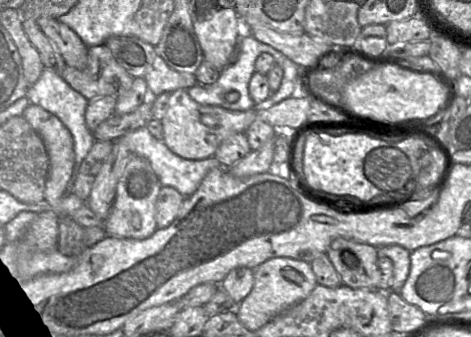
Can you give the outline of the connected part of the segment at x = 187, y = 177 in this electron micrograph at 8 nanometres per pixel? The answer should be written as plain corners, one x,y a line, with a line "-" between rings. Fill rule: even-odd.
140,127
121,137
126,143
131,155
136,155
146,159
162,187
171,187
177,190
184,198
191,196
199,187
207,173
215,168
221,167
214,157
202,160
187,160
174,154
166,144
157,140
145,127

